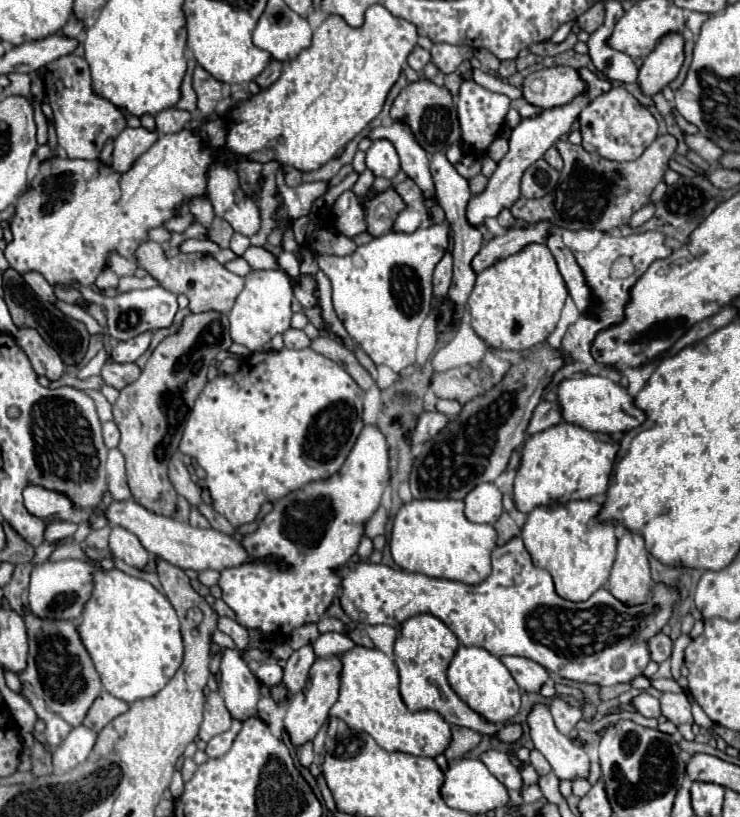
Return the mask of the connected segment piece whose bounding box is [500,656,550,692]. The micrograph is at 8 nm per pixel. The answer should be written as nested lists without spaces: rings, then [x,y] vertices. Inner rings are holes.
[[[502,656],[502,664],[510,670],[516,684],[526,692],[538,692],[540,686],[550,678],[548,672],[530,658],[522,656]]]

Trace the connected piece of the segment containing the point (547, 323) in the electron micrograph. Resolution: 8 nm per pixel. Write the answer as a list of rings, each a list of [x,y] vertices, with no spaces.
[[[528,244],[524,246],[518,254],[512,254],[494,266],[486,268],[476,276],[474,290],[468,298],[468,308],[470,308],[470,324],[486,344],[490,344],[496,350],[528,350],[536,344],[542,344],[548,334],[556,328],[560,320],[560,312],[564,308],[564,300],[568,296],[566,284],[562,274],[558,272],[556,260],[552,252],[548,250],[546,244]]]

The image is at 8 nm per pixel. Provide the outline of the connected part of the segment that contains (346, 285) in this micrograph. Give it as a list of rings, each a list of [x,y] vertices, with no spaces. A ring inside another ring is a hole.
[[[432,224],[428,228],[418,228],[412,234],[392,230],[378,238],[372,238],[368,244],[358,246],[348,256],[332,256],[332,254],[318,256],[318,266],[332,282],[332,300],[338,320],[344,324],[350,338],[372,358],[374,364],[386,364],[396,374],[400,374],[406,366],[414,366],[416,336],[420,324],[430,314],[432,272],[448,248],[448,234],[450,234],[448,224]]]

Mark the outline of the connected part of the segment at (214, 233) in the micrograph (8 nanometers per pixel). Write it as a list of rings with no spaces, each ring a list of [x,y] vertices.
[[[216,218],[216,220],[212,222],[212,226],[208,228],[208,238],[214,240],[214,242],[218,242],[220,248],[228,248],[228,246],[230,246],[232,234],[234,234],[232,226],[230,226],[226,220],[222,220],[222,218]]]

